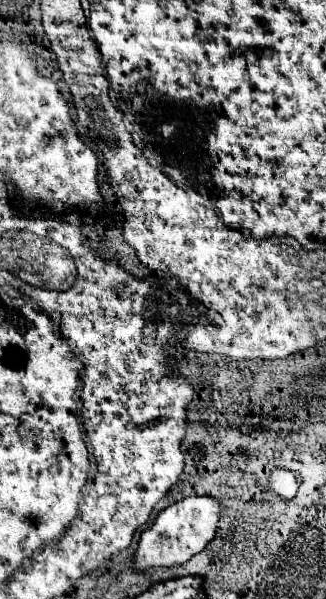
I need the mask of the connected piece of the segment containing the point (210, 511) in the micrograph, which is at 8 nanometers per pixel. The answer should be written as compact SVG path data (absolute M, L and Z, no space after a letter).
M208 496L186 498L168 506L158 514L156 522L142 532L140 546L134 554L134 568L142 572L150 568L170 568L188 562L194 554L202 552L206 544L214 538L218 516L220 516L220 506L214 498Z

